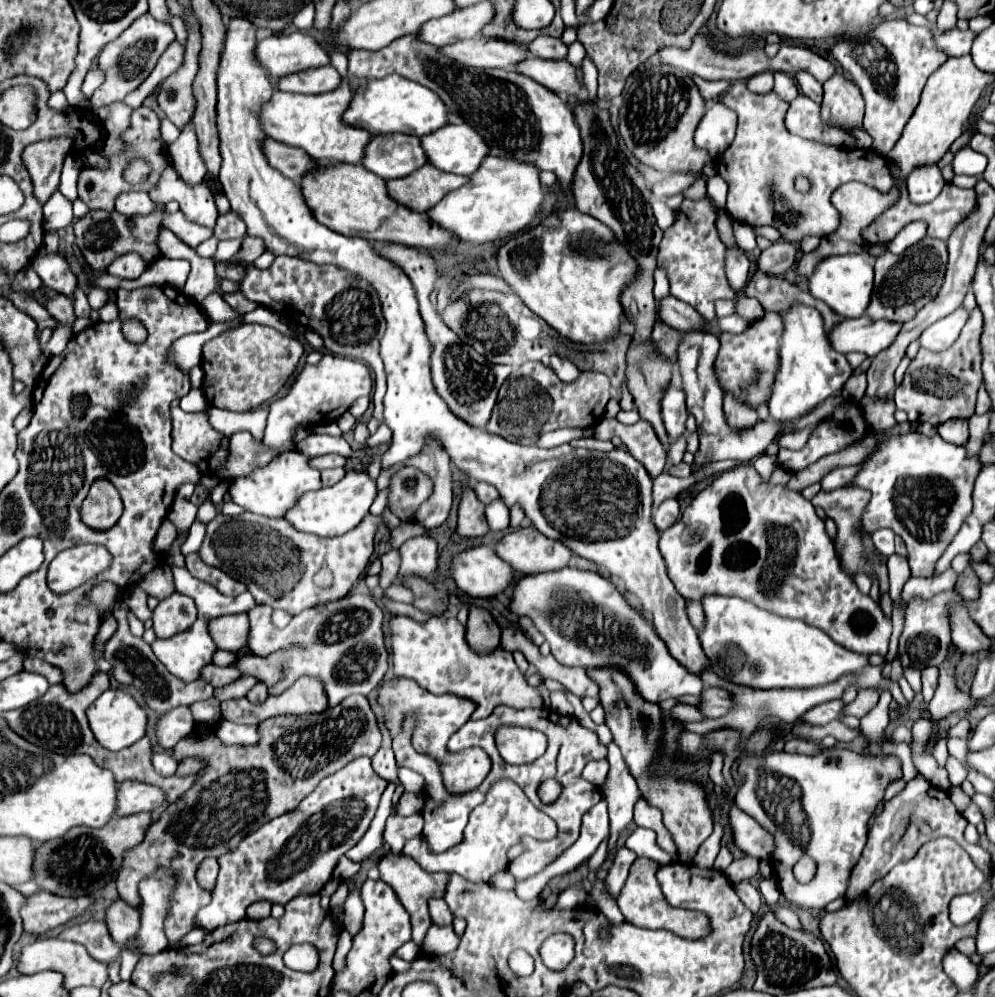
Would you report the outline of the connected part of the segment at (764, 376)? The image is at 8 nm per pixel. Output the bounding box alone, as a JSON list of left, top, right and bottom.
[714,312,782,408]

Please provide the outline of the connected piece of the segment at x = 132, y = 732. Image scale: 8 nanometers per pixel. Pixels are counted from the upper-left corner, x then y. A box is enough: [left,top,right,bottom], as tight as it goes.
[86,690,146,752]

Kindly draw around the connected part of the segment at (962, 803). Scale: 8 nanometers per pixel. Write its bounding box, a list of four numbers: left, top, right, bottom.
[950,788,970,812]

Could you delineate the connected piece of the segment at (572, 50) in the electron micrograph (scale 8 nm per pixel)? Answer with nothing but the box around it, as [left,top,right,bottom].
[566,40,586,82]

